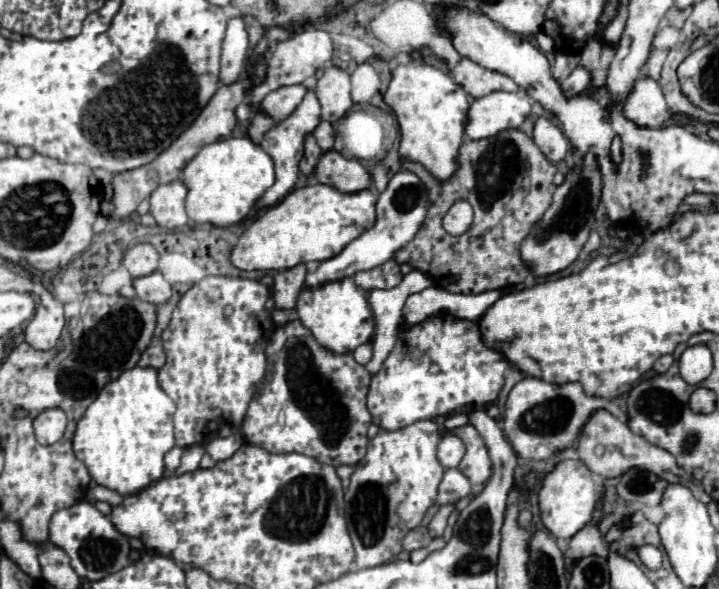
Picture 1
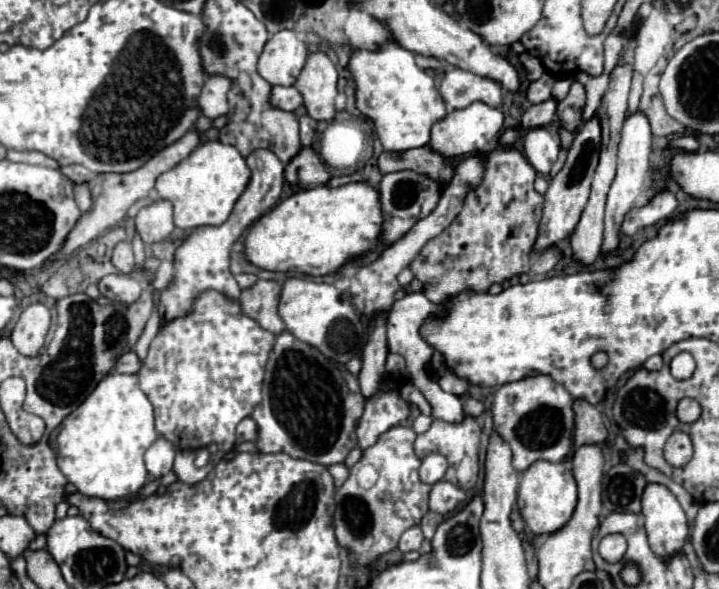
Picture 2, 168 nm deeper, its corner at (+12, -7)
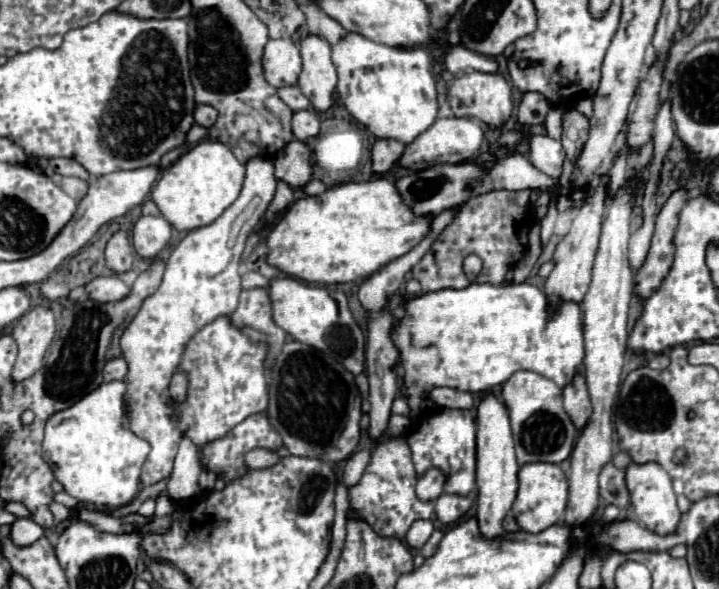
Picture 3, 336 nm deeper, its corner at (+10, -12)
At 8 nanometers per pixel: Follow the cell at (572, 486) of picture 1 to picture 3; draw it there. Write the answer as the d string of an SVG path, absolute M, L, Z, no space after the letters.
M534 462L534 464L524 464L518 470L518 494L516 494L512 512L522 530L542 532L548 526L562 522L566 502L568 502L568 482L558 464Z

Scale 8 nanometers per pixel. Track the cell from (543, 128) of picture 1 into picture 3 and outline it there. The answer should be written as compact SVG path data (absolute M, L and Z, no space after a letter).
M546 134L532 136L532 140L530 140L530 160L544 174L558 178L562 174L564 148L562 148L560 140L552 140Z

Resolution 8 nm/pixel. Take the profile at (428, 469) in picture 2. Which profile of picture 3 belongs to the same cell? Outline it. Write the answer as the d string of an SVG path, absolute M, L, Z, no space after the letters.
M438 468L428 470L416 484L416 496L424 502L436 500L444 492L444 474Z

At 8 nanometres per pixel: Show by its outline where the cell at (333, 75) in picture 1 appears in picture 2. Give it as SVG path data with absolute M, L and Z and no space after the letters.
M312 53L298 75L294 87L304 97L306 113L316 121L330 121L336 115L334 99L336 99L336 83L338 71L326 53Z

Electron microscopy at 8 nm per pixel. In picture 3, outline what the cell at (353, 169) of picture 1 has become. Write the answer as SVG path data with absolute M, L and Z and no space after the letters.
M292 140L282 148L282 152L274 154L274 176L284 180L290 186L304 186L312 176L310 166L310 150L304 142Z

